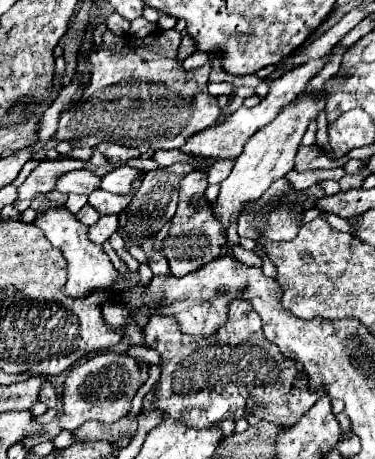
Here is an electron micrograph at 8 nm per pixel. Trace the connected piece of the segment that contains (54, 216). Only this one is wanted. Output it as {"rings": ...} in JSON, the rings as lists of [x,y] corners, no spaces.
{"rings":[[[39,194],[31,198],[31,208],[39,210],[41,214],[37,214],[37,218],[33,220],[49,238],[49,242],[63,250],[63,258],[67,260],[69,266],[69,274],[67,274],[67,284],[63,288],[63,292],[67,292],[69,296],[87,296],[89,292],[93,292],[95,288],[113,288],[115,280],[117,280],[117,270],[113,268],[109,256],[103,252],[101,246],[93,244],[87,236],[89,226],[85,226],[83,222],[77,220],[75,214],[71,214],[65,206],[53,206],[47,198],[47,194]]]}

